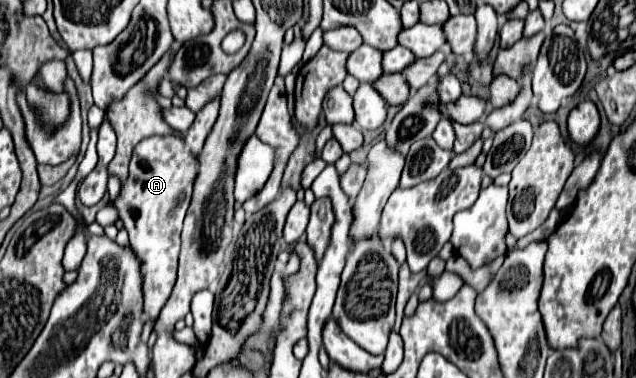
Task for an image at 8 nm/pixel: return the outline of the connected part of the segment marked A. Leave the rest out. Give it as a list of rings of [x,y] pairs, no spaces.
[[[151,136],[137,144],[131,164],[129,180],[121,186],[121,196],[115,206],[129,232],[131,250],[141,262],[143,278],[143,318],[155,322],[161,308],[169,300],[177,276],[179,234],[185,212],[191,200],[193,180],[197,176],[197,158],[185,148],[177,136]]]

